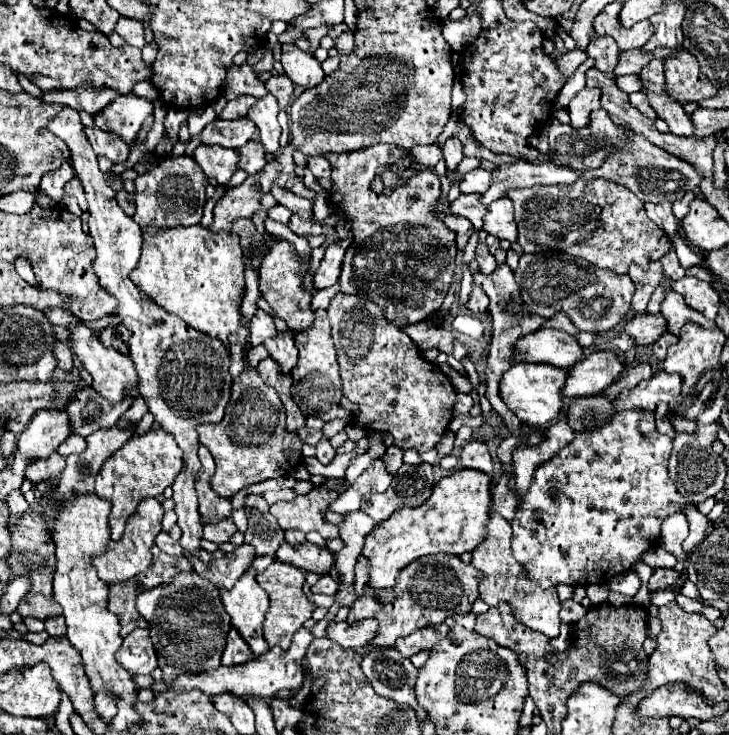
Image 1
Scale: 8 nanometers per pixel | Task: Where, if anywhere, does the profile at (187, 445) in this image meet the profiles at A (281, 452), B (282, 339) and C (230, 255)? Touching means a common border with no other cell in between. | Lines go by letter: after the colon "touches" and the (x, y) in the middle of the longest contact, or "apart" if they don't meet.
A: touches (220, 420)
B: apart
C: touches (163, 307)

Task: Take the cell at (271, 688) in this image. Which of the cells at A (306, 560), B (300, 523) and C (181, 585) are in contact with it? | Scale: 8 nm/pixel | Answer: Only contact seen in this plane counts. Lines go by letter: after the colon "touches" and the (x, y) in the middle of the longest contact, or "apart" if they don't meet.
A: apart
B: apart
C: touches (194, 674)

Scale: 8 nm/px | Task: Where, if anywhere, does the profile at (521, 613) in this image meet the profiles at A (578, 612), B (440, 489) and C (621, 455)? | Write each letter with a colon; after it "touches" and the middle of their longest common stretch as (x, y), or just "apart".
A: touches (560, 612)
B: touches (487, 531)
C: touches (521, 565)

